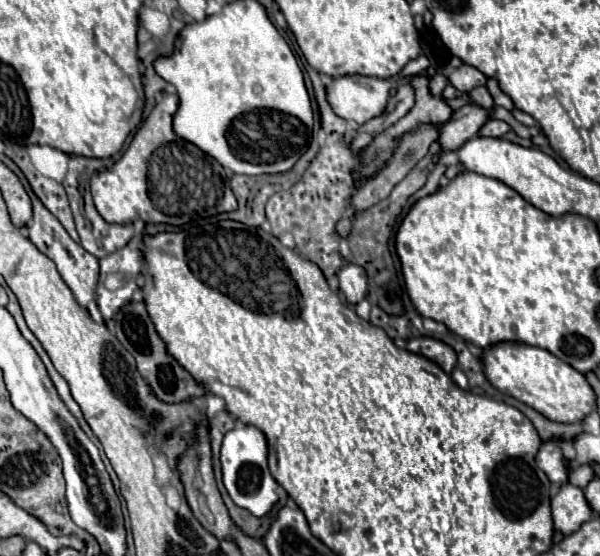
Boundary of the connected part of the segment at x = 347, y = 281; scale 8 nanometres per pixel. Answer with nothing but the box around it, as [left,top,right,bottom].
[339,265,367,303]

